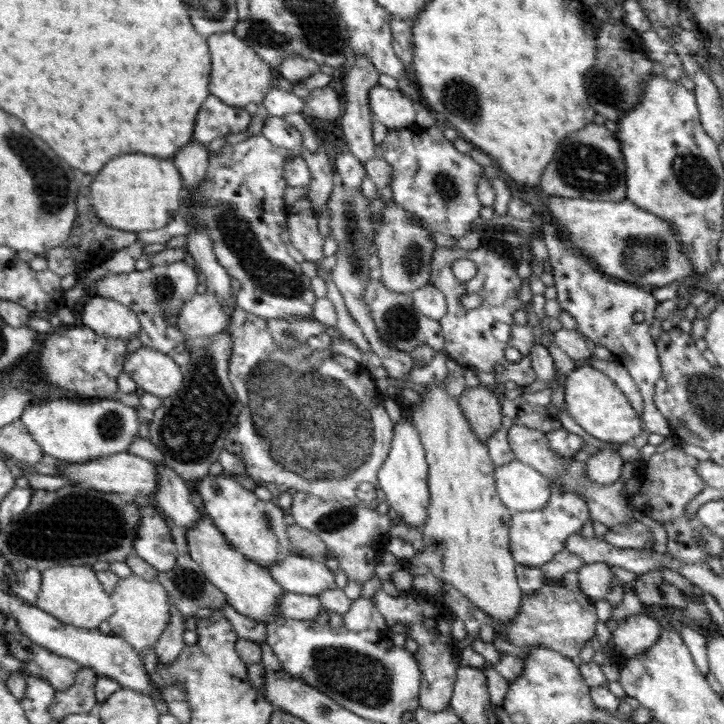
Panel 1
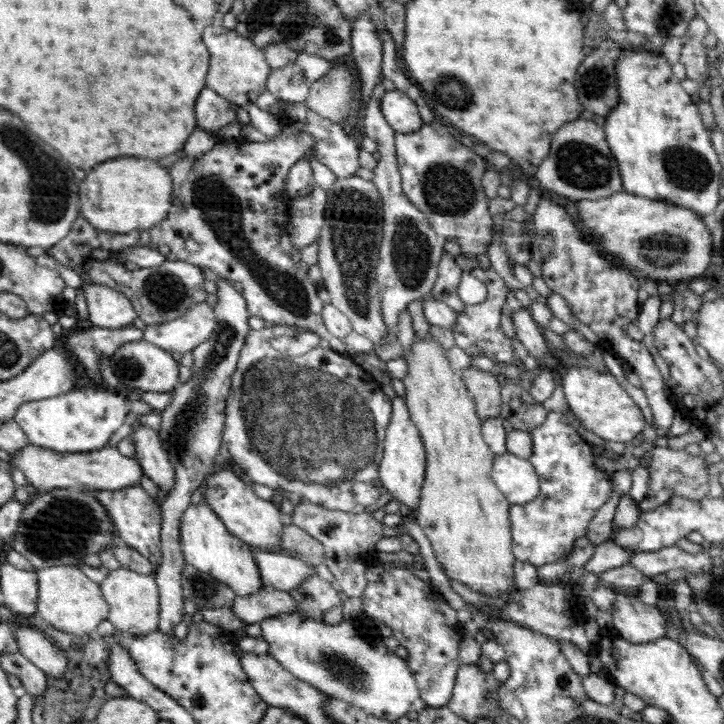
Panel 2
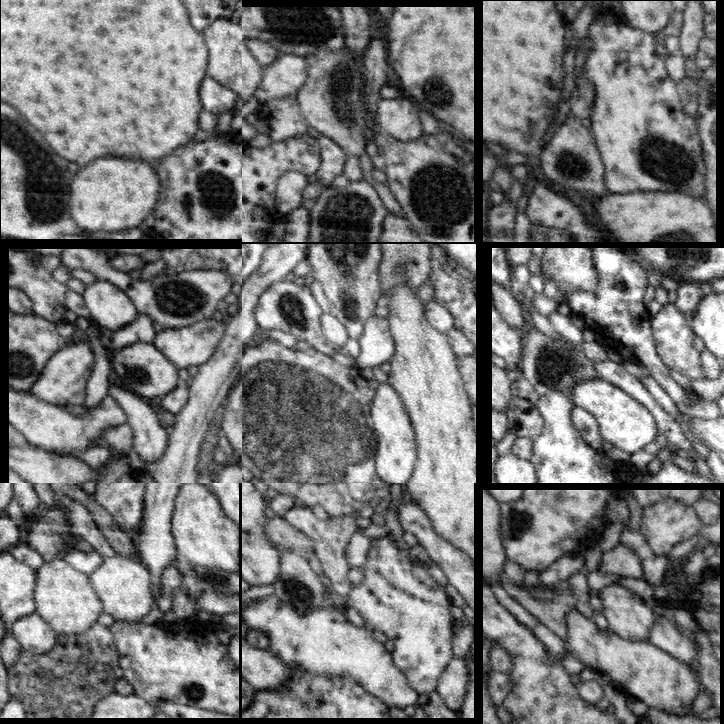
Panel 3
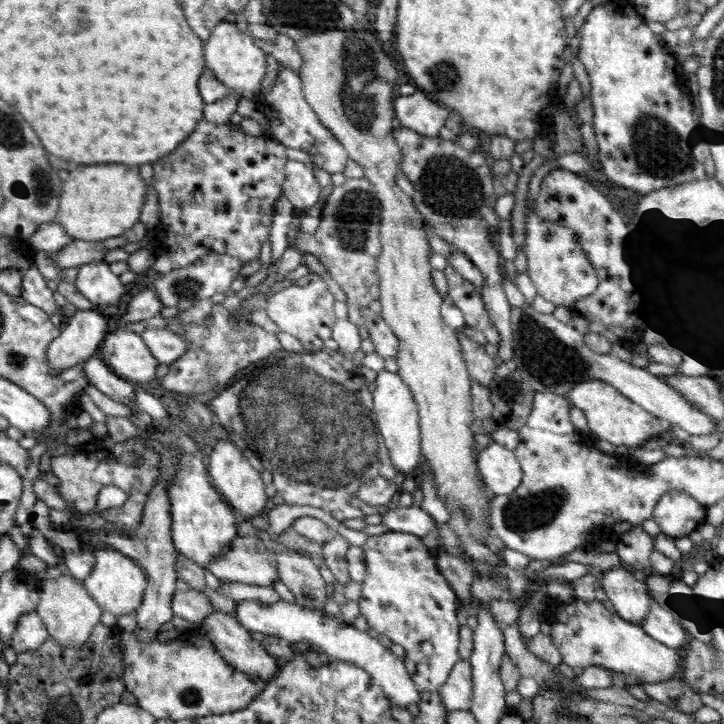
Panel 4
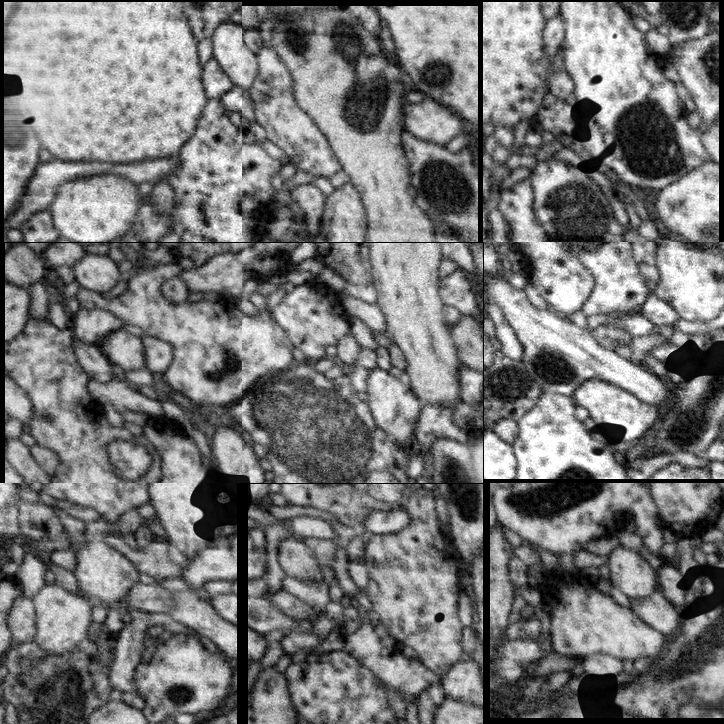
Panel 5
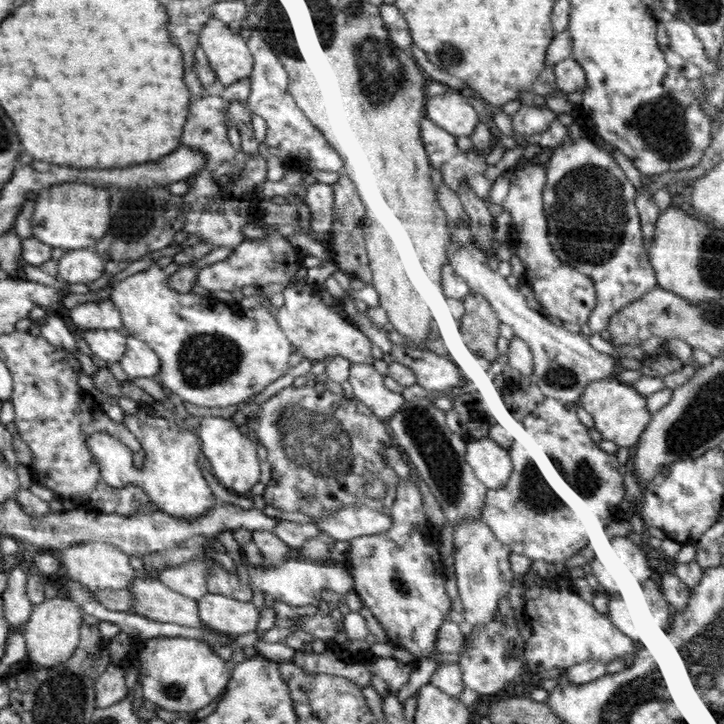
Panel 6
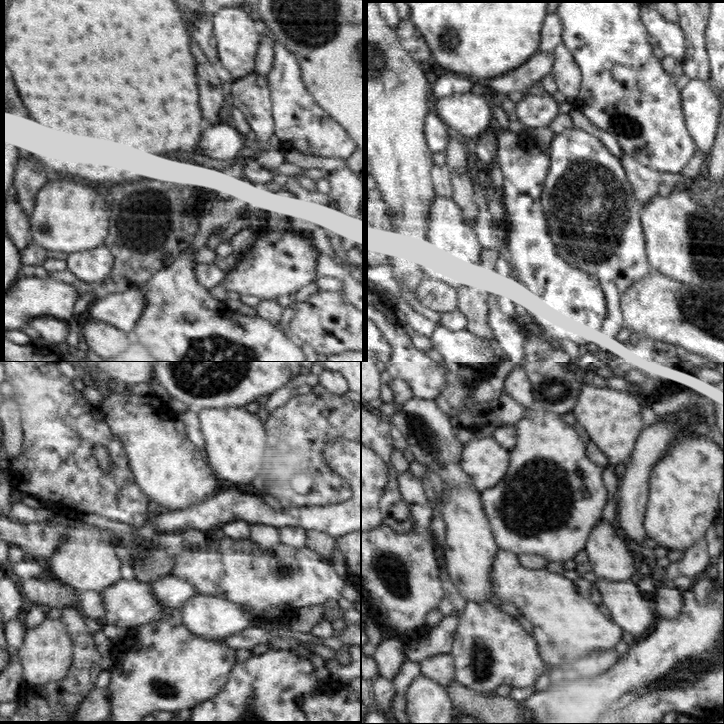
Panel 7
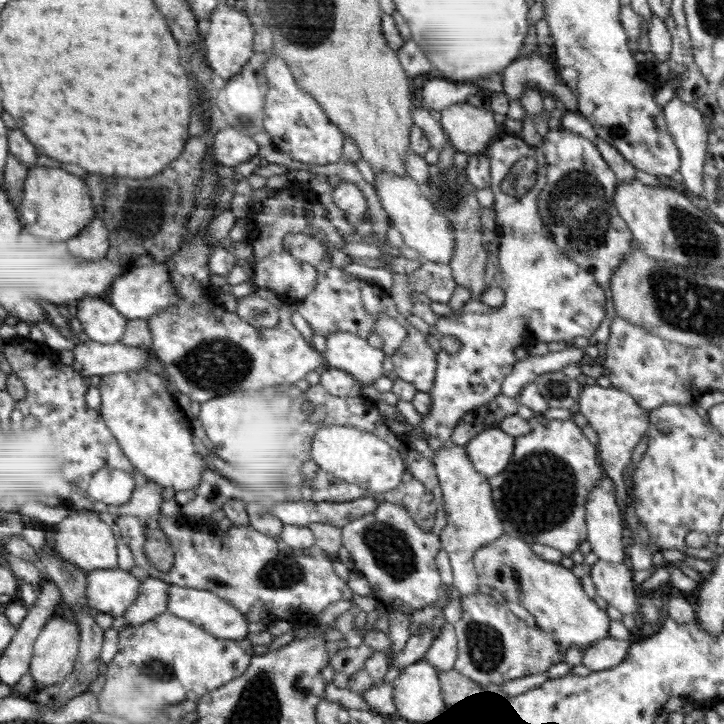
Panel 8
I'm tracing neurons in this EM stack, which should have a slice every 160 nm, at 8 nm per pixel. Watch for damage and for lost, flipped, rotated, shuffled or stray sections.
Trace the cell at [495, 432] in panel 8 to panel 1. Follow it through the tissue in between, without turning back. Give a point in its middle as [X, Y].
[521, 488]

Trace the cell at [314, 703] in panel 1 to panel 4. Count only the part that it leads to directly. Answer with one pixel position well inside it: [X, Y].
[236, 644]

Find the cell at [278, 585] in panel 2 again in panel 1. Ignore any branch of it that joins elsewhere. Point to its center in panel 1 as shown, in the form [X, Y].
[299, 574]

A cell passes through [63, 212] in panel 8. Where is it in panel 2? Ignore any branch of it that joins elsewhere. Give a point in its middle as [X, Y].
[133, 195]

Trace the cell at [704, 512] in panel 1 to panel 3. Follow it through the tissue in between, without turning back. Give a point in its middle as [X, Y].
[663, 526]

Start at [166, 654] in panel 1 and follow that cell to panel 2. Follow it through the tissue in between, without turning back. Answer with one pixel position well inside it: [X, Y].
[191, 431]

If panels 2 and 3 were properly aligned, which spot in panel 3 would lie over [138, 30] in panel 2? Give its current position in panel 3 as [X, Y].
[139, 27]

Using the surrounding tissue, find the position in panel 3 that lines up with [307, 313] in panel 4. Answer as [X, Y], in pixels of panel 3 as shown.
[300, 315]

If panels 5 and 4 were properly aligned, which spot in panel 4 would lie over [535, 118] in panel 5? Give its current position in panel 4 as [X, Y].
[541, 116]

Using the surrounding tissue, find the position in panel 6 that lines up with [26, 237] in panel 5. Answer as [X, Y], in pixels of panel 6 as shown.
[14, 241]

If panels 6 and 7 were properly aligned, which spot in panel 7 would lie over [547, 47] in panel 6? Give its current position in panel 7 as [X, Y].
[547, 44]

